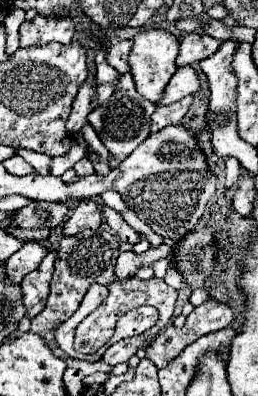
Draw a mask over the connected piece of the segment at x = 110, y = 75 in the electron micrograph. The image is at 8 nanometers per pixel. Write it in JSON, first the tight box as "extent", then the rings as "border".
{"extent":[96,48,120,84],"border":[[[100,48],[100,50],[96,52],[96,68],[98,68],[96,82],[98,82],[98,84],[118,82],[118,80],[120,80],[120,74],[106,62],[106,50],[108,50],[108,48]]]}

